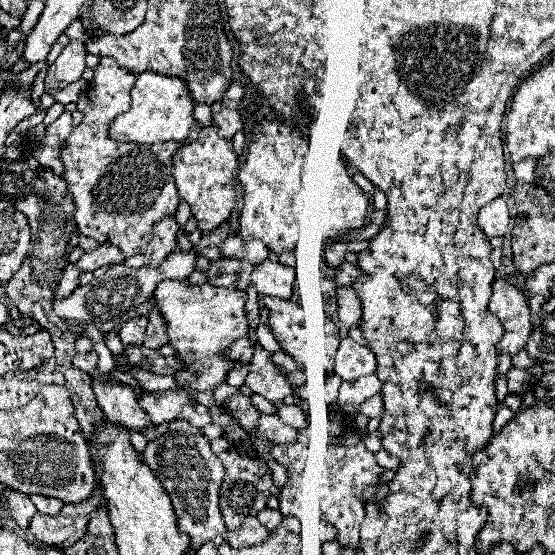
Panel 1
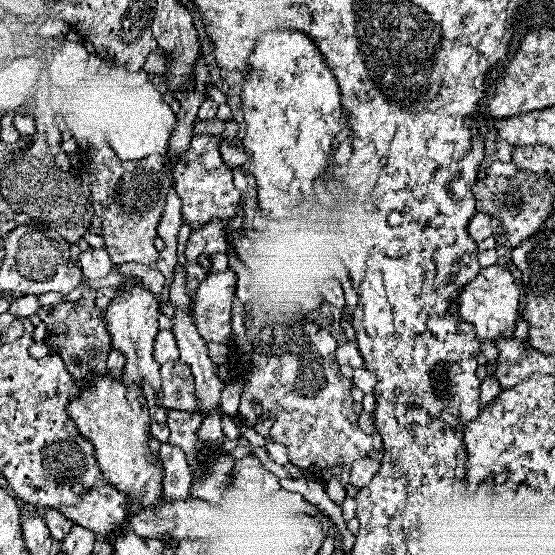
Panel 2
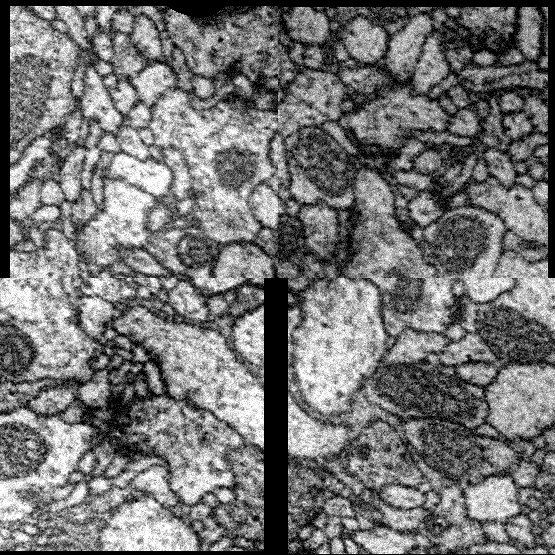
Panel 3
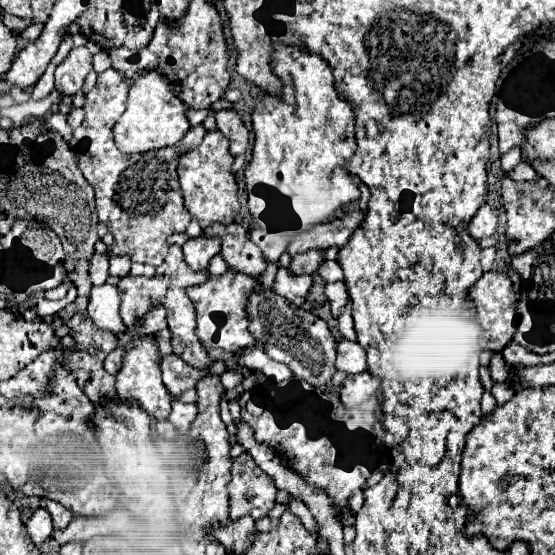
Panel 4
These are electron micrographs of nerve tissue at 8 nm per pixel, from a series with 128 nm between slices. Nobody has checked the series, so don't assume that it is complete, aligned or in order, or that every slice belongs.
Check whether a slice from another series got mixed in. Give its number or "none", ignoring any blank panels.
3

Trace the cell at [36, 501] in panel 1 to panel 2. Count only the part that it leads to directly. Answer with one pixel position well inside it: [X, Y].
[59, 526]

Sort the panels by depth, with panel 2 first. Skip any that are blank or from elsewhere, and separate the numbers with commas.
2, 4, 1

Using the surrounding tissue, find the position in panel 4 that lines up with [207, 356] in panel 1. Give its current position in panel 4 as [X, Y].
[228, 357]

